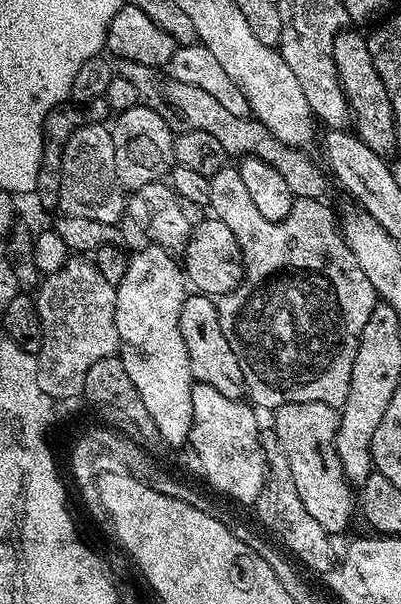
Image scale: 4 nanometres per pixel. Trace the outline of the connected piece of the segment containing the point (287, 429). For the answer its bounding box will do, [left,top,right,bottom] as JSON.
[273,403,356,535]

